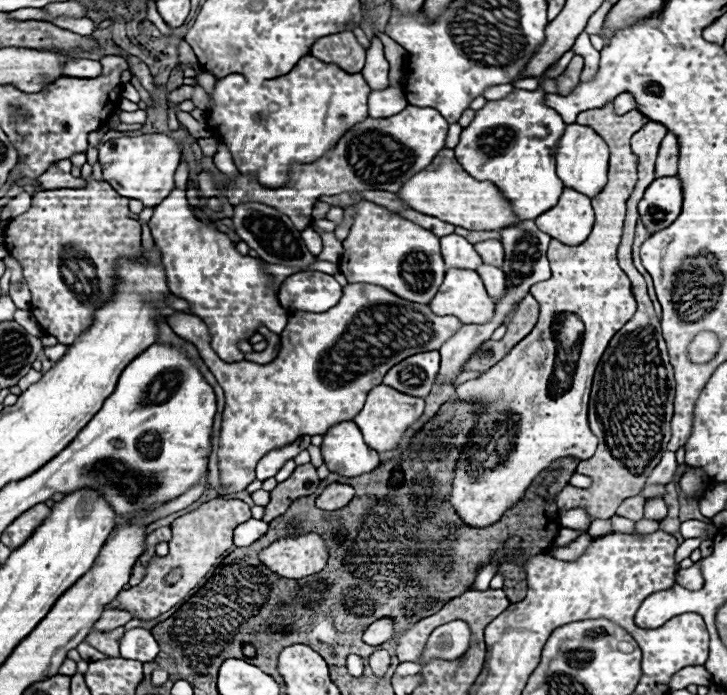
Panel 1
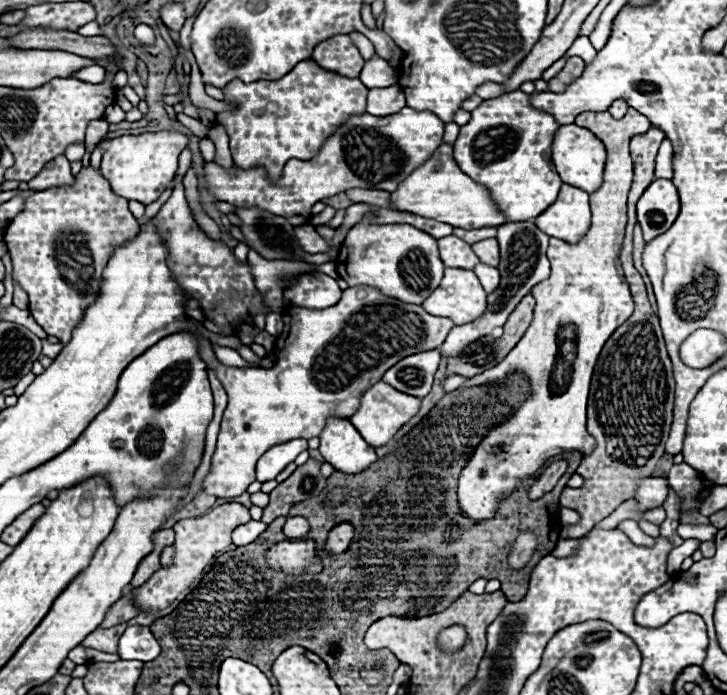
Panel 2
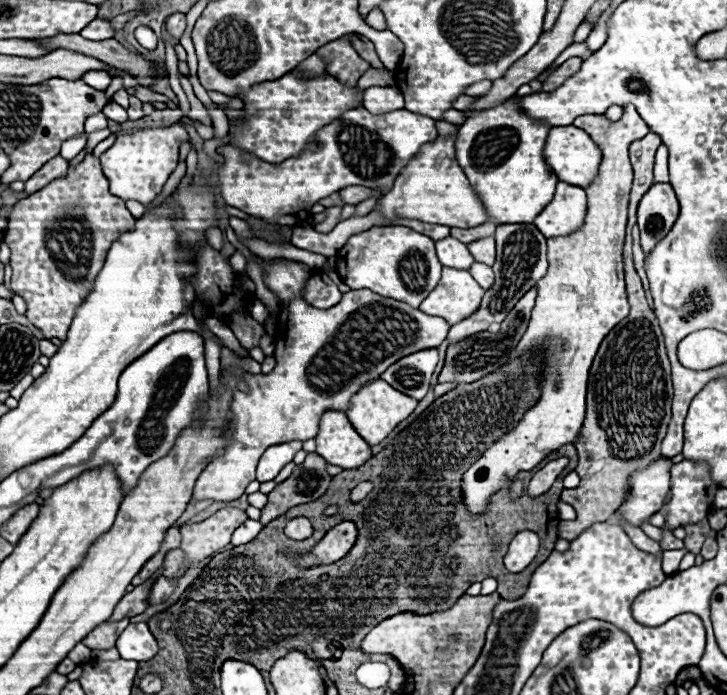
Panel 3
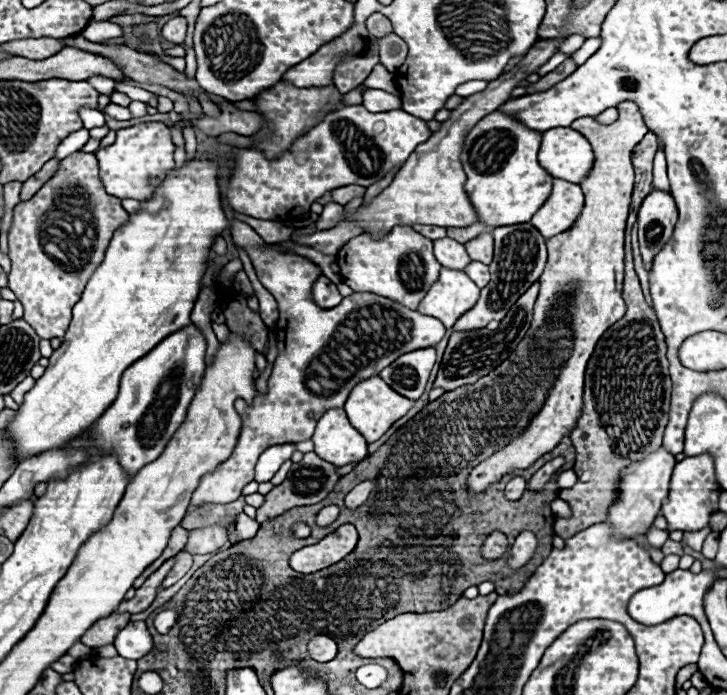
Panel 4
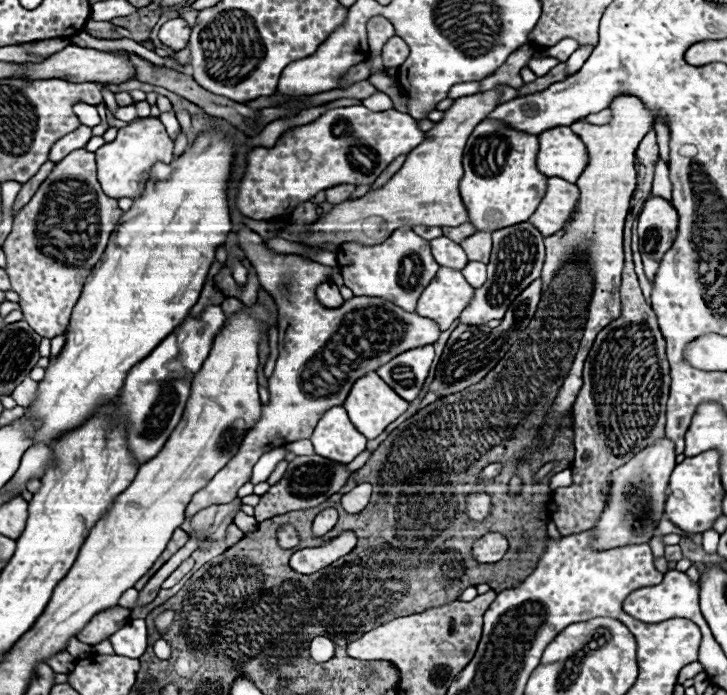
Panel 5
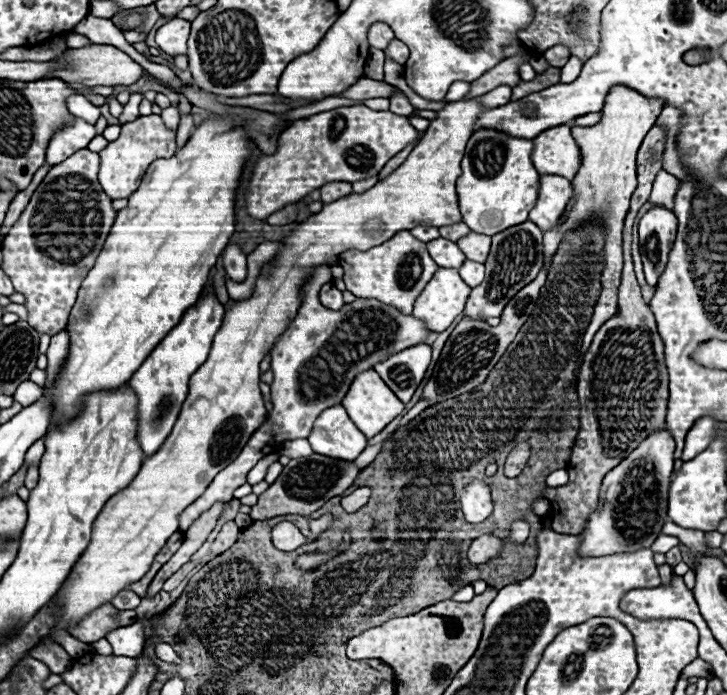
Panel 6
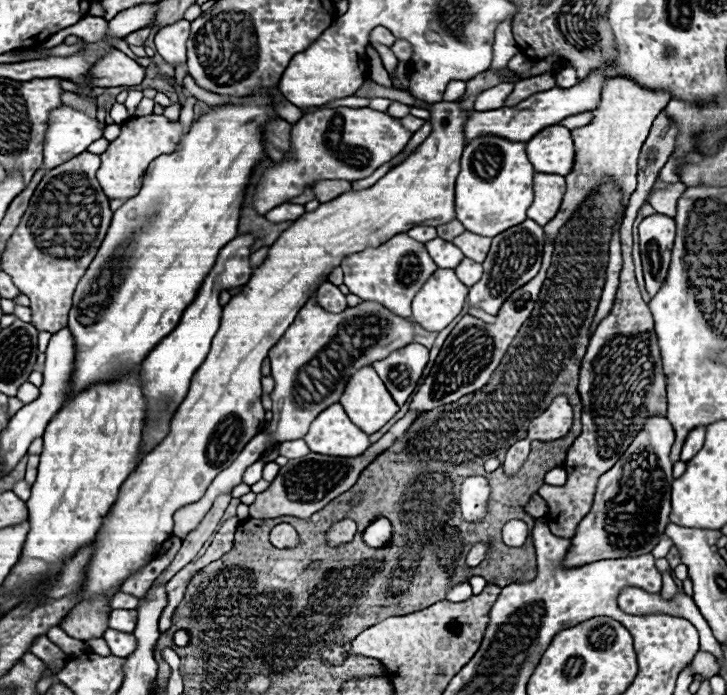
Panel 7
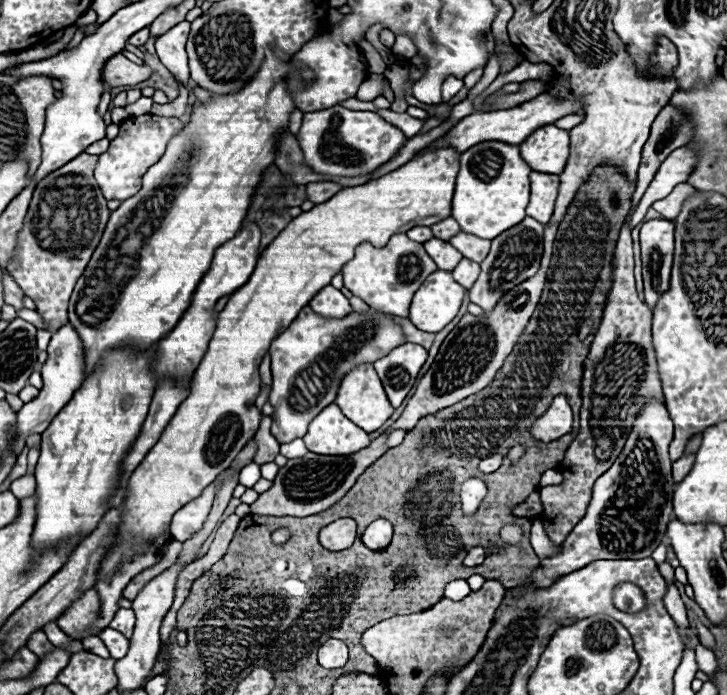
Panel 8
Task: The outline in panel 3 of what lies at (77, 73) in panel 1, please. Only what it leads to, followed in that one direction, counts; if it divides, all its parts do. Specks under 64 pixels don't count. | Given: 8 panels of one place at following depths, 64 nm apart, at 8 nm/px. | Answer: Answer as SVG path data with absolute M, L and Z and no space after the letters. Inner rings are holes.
M92 70L92 72L86 72L82 80L96 90L106 90L112 82L112 76L108 72L102 72L102 70Z

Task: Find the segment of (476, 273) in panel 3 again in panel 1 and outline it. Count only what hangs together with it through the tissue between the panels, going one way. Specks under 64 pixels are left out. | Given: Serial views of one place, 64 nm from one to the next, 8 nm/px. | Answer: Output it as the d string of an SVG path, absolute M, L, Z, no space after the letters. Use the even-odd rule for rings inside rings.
M482 264L482 266L476 268L476 272L482 276L482 282L484 282L484 286L486 286L486 292L488 292L492 298L502 296L502 292L506 290L506 284L504 284L504 272L502 272L500 268Z

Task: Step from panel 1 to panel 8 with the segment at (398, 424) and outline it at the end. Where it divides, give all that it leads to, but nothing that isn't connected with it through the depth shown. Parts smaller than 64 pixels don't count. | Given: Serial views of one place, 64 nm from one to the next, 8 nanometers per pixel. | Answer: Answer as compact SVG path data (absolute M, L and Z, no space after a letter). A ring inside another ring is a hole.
M364 362L364 364L354 366L354 368L342 378L334 404L340 406L340 410L344 412L344 416L346 416L348 420L352 420L356 426L360 426L360 428L366 430L366 432L378 430L378 428L392 416L392 412L394 412L394 408L390 406L390 402L388 402L388 398L386 398L386 394L384 394L382 382L380 382L380 378L378 378L376 372L374 372L372 362Z

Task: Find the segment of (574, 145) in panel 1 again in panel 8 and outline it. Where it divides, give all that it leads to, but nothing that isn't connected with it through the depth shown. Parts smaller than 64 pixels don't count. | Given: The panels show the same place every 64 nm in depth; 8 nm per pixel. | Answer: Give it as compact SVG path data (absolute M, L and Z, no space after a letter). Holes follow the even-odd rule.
M546 124L534 130L518 148L532 170L544 174L560 174L568 158L568 144L568 130Z

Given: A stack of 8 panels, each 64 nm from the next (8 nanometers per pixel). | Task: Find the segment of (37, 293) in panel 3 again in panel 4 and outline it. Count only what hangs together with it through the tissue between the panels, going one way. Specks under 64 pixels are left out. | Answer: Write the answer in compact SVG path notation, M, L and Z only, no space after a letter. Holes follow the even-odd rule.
M74 152L60 162L58 172L28 200L14 208L12 228L8 232L8 256L12 270L8 274L8 286L24 306L24 320L36 330L40 338L62 338L72 318L72 306L80 300L80 294L94 270L100 266L106 246L114 230L126 224L128 212L122 208L120 198L104 192L98 176L98 162L94 154Z

